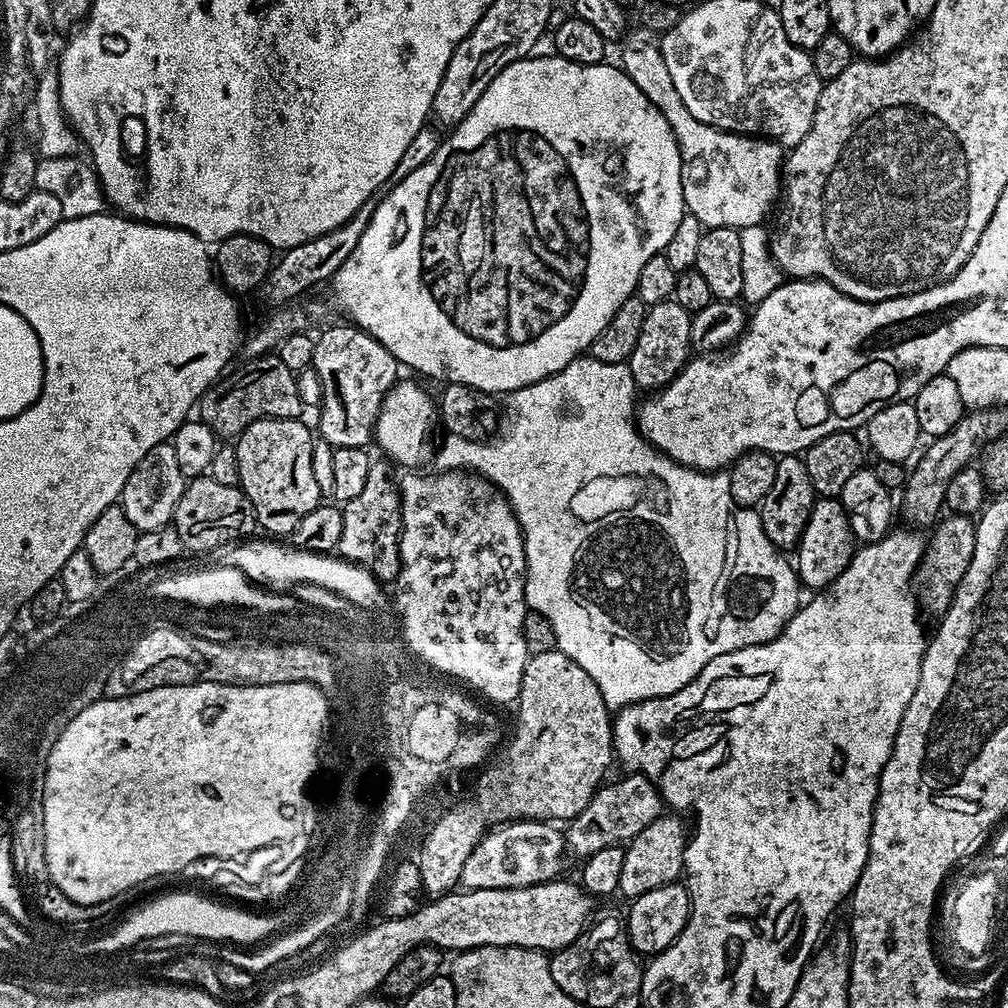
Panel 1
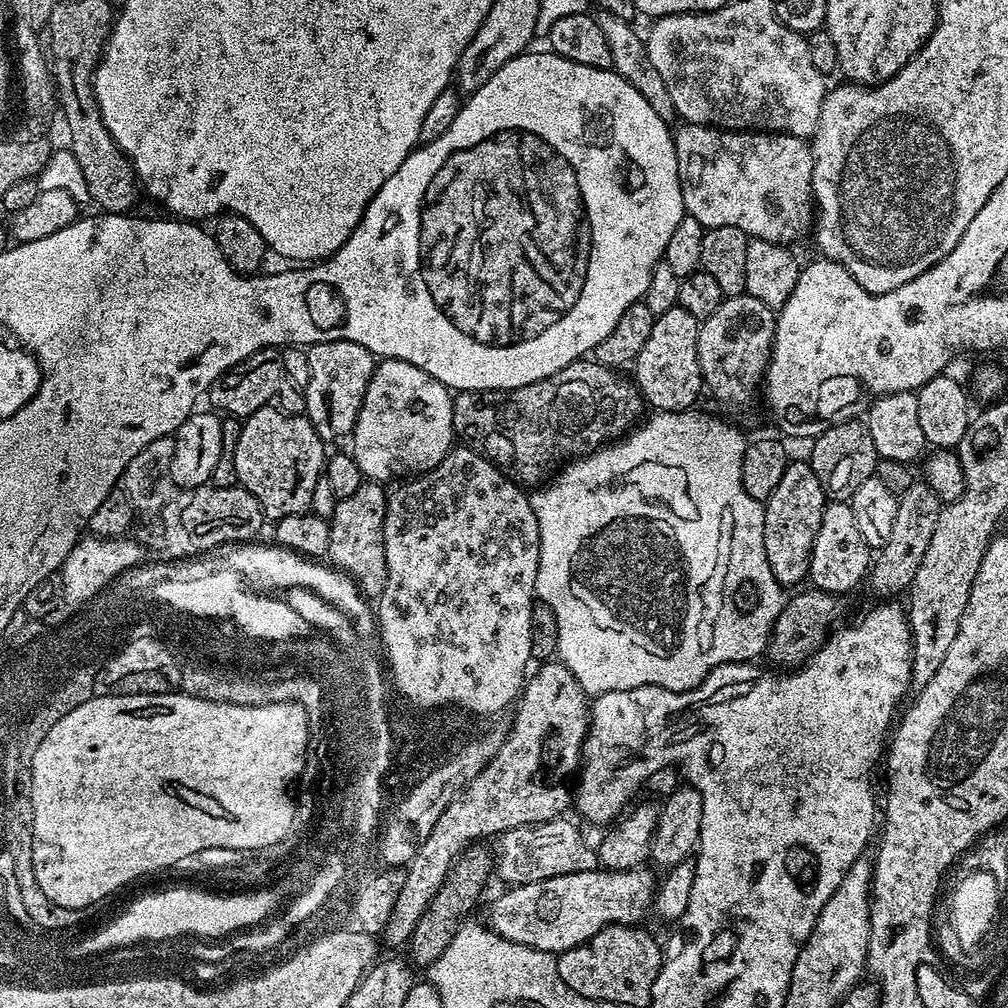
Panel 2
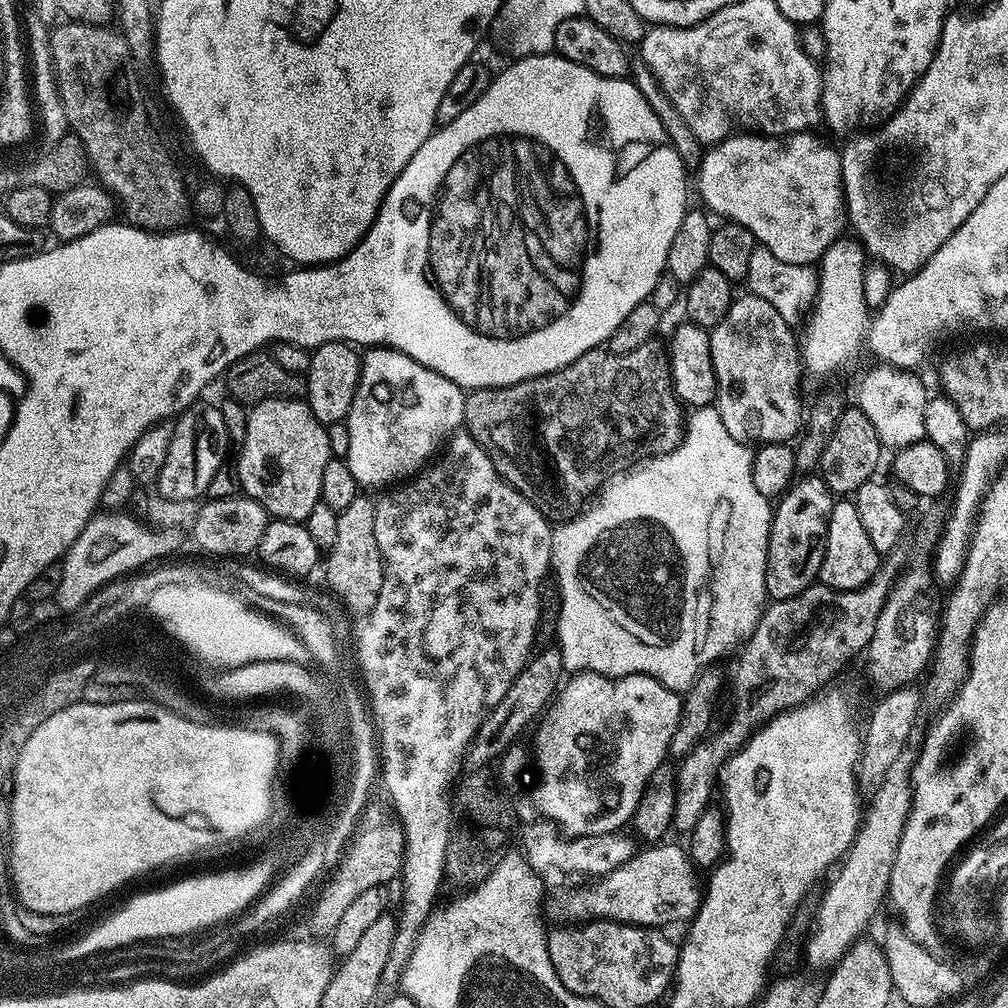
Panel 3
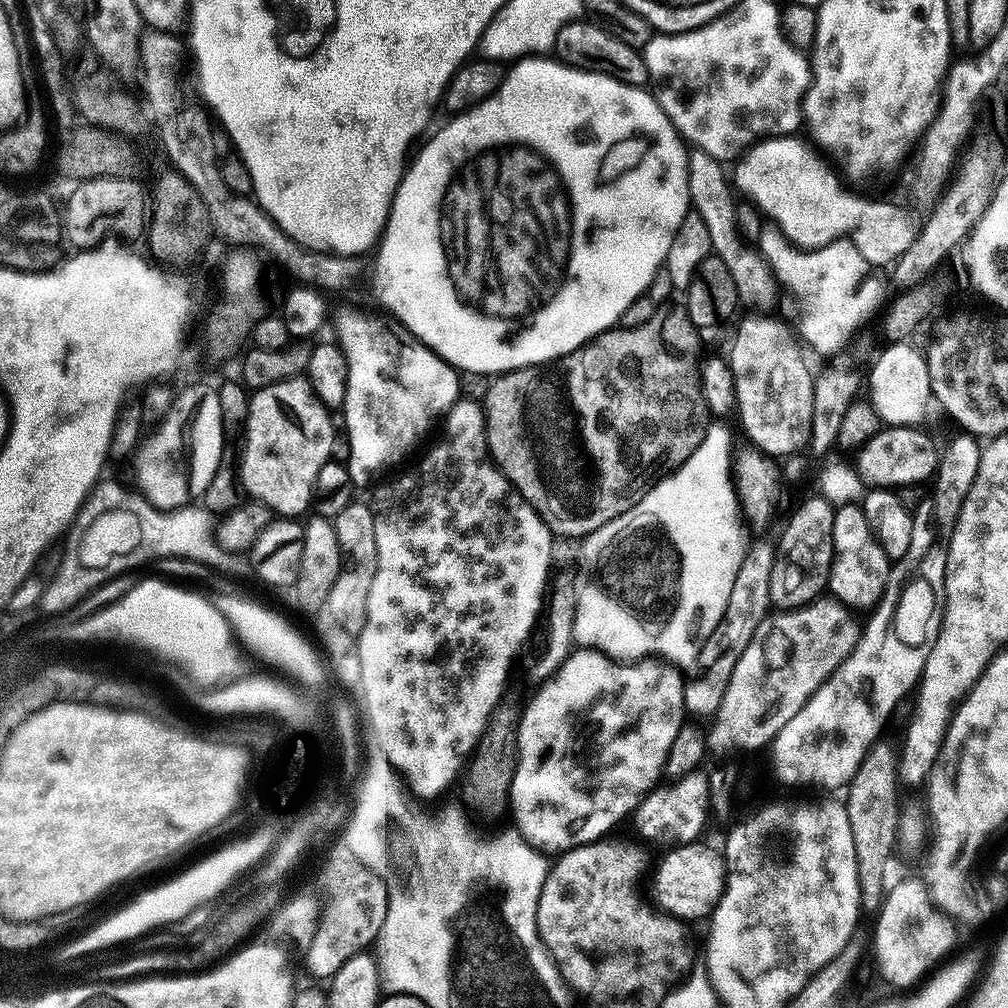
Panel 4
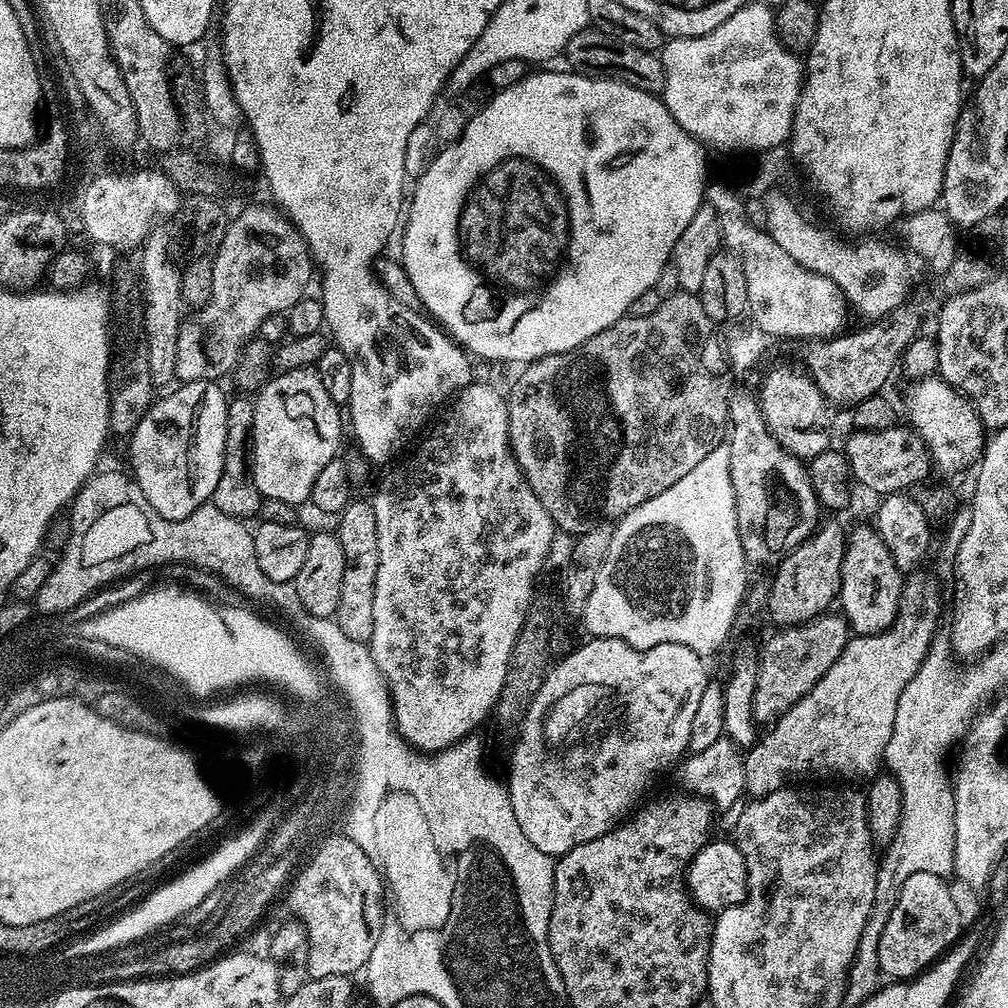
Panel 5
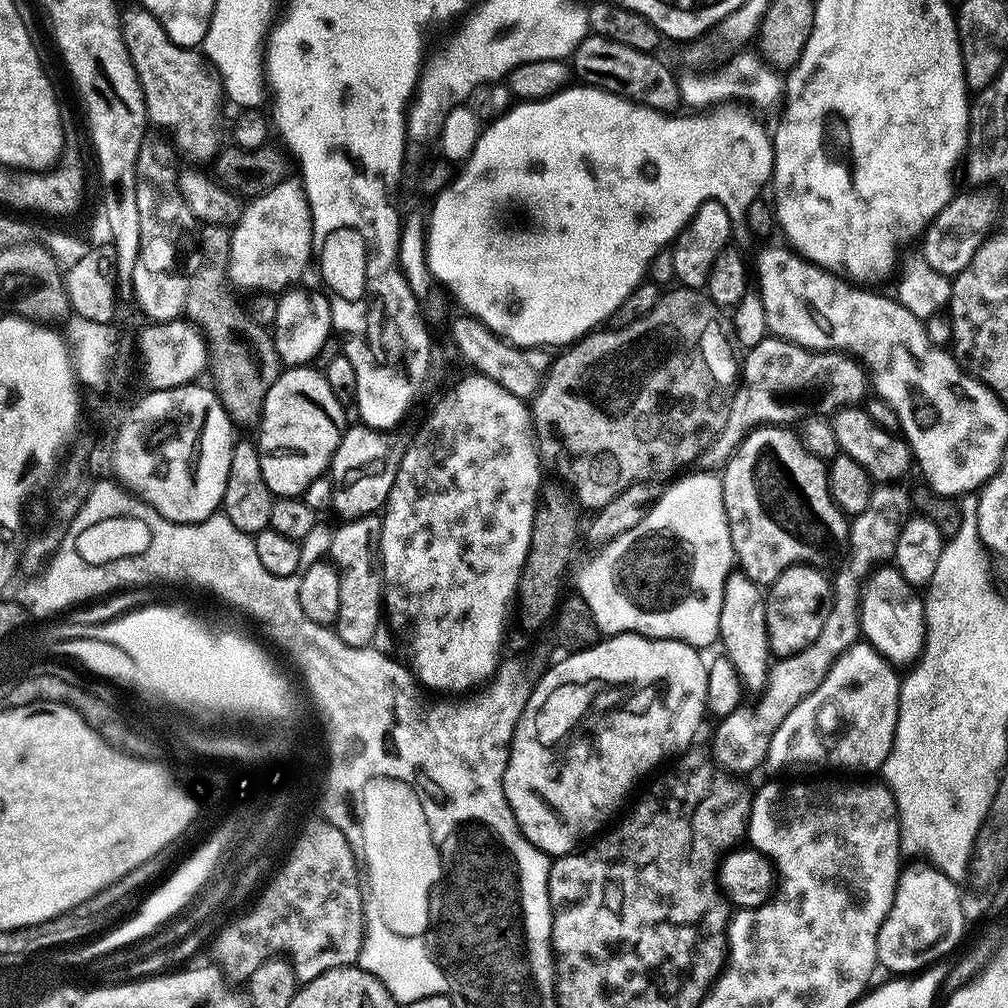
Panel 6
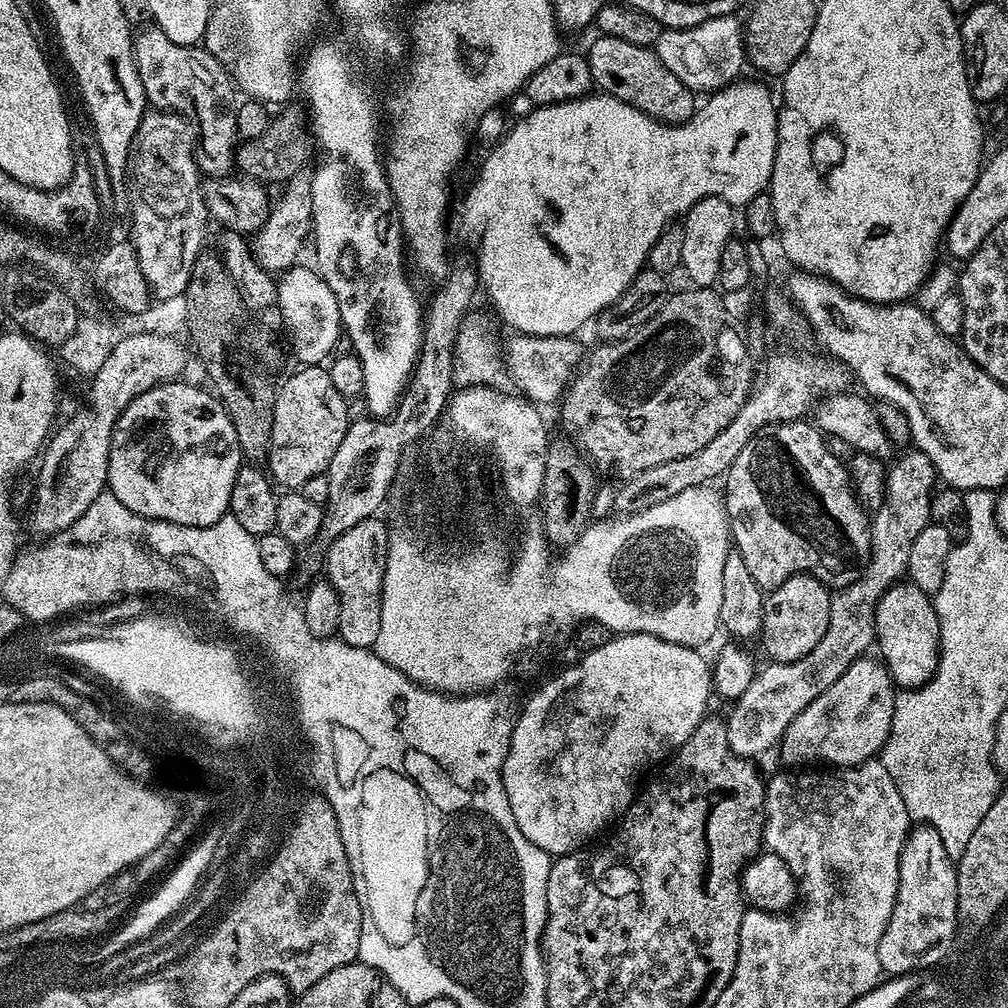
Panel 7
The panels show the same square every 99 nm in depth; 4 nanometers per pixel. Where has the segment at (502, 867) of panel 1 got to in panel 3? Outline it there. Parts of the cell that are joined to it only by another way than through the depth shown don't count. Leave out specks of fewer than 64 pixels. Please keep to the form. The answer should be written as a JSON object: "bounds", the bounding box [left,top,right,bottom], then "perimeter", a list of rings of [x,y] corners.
{"bounds":[521,821,636,878],"perimeter":[[[537,821],[523,830],[521,851],[531,868],[541,874],[556,870],[570,874],[586,874],[588,878],[599,878],[624,865],[636,852],[636,845],[616,830],[606,834],[567,837],[552,821]]]}

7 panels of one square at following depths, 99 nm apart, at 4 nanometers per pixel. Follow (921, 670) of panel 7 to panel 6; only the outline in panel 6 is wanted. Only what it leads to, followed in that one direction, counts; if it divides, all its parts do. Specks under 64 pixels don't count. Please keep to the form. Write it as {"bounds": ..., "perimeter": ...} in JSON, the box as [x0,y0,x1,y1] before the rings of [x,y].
{"bounds":[860,566,925,665],"perimeter":[[[880,566],[868,573],[860,593],[860,630],[863,639],[893,665],[911,665],[921,659],[925,642],[924,602],[921,593],[902,578],[895,566]]]}

